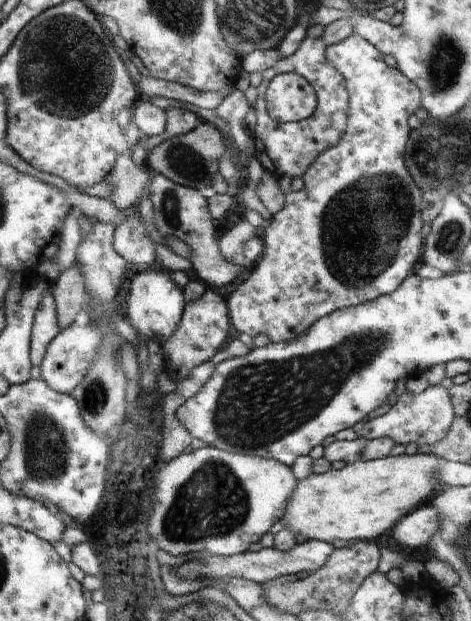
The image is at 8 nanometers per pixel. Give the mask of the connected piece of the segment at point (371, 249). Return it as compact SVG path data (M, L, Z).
M349 35L346 39L343 39L340 43L328 45L327 50L327 59L329 63L333 65L341 73L341 76L345 79L345 87L348 89L349 95L349 106L348 106L348 124L347 130L343 138L340 142L337 143L337 146L329 147L328 151L325 151L318 159L315 159L311 165L307 167L305 173L301 175L303 179L303 183L305 183L303 189L297 192L289 191L286 194L285 207L279 211L275 216L271 218L271 223L265 227L265 233L263 233L263 239L265 239L264 245L264 254L260 258L260 260L253 266L253 270L250 272L249 277L243 281L231 293L231 297L227 301L227 309L229 309L229 319L230 323L233 324L233 327L237 329L237 331L241 332L241 334L246 333L250 335L252 338L255 338L258 335L267 335L271 342L278 343L279 341L292 341L293 339L300 338L302 334L306 334L318 321L324 318L327 315L332 314L333 312L341 309L347 309L349 307L360 306L363 303L372 301L373 299L380 298L381 295L388 295L389 293L393 293L393 291L398 290L402 285L407 282L409 275L414 275L418 272L419 267L423 264L422 260L424 259L424 246L425 246L425 221L424 221L424 199L423 195L425 195L425 191L419 191L419 187L415 185L415 181L412 179L411 173L408 172L408 167L404 161L404 155L407 153L407 144L411 140L412 132L413 132L413 115L417 115L417 111L421 111L421 107L424 107L424 99L423 93L420 92L420 89L416 87L415 84L412 83L411 80L408 79L399 69L395 69L393 67L393 63L389 63L389 59L385 59L385 53L381 51L380 48L377 48L375 44L369 43L368 40L361 38L359 35Z

